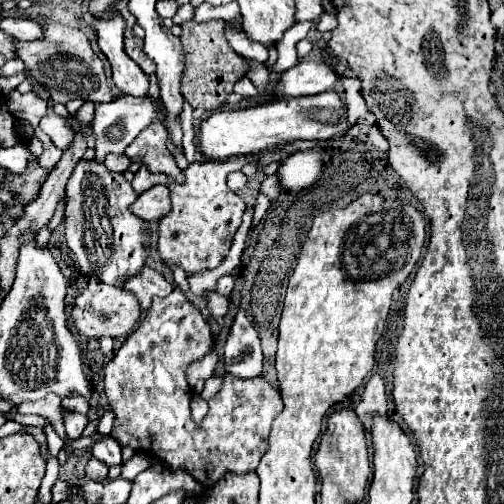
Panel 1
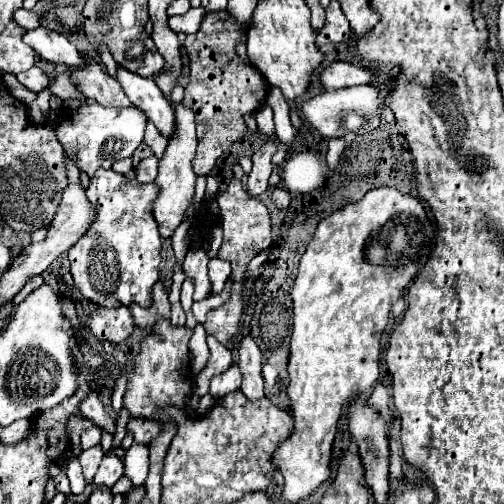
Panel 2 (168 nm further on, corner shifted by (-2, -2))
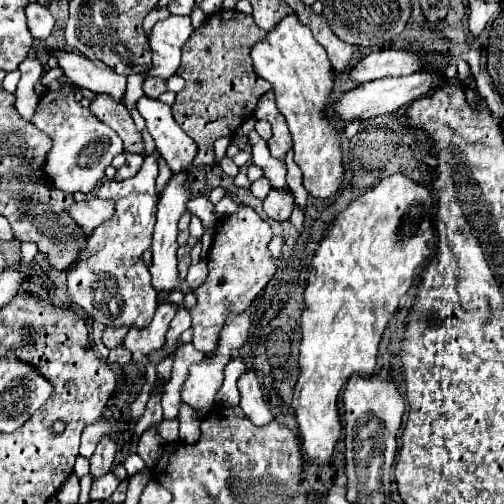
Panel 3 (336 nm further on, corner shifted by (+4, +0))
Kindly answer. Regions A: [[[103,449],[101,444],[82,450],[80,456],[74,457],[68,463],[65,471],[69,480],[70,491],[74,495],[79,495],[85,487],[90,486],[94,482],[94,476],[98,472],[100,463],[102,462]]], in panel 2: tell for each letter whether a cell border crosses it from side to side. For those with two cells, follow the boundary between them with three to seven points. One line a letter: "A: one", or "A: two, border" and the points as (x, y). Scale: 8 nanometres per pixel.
A: two, border (77, 457), (84, 481), (87, 484)

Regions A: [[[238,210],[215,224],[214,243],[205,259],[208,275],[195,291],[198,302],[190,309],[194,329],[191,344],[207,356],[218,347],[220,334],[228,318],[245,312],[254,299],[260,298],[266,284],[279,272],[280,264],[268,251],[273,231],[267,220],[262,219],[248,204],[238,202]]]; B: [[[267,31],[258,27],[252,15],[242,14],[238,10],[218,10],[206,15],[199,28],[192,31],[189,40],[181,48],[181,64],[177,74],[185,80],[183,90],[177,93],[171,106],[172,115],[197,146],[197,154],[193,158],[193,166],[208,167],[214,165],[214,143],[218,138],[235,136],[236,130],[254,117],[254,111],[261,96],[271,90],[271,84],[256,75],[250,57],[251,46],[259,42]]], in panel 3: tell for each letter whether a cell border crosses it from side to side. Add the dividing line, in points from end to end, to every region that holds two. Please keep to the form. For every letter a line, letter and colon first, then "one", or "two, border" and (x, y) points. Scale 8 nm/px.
A: one
B: one

